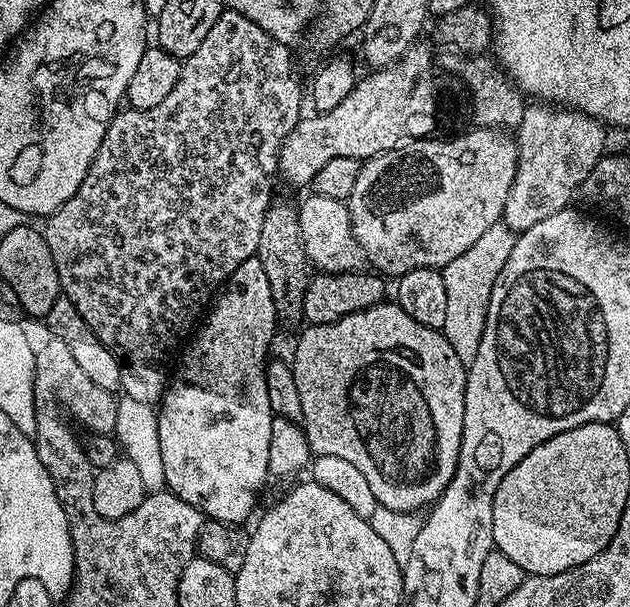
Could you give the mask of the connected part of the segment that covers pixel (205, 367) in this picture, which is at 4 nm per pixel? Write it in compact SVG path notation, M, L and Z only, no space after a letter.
M257 256L240 262L217 296L209 305L210 313L209 308L205 313L206 325L193 333L194 341L187 346L182 361L179 364L177 361L176 371L157 409L160 459L164 462L169 491L200 509L203 517L226 525L241 525L250 515L255 515L258 491L270 476L268 442L272 439L275 415L268 402L266 347L274 340L274 324L277 325L279 319L264 266L260 266Z

